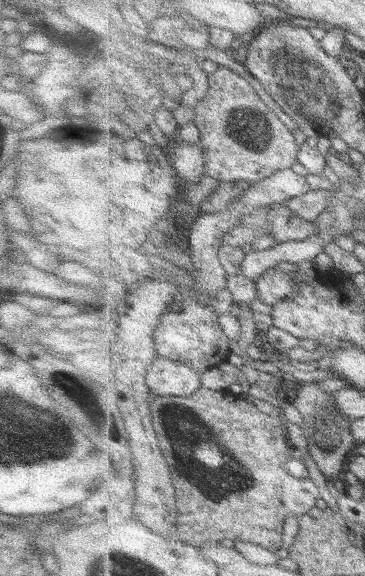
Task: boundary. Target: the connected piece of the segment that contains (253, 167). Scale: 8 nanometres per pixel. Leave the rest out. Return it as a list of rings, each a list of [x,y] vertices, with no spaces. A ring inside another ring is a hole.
[[[219,66],[216,72],[209,75],[210,89],[206,98],[200,99],[195,105],[197,117],[194,122],[202,133],[207,176],[221,181],[247,181],[252,184],[267,179],[278,171],[291,169],[295,163],[299,163],[302,145],[297,143],[293,130],[288,129],[277,113],[267,107],[251,81],[239,75],[239,72],[239,69]]]

